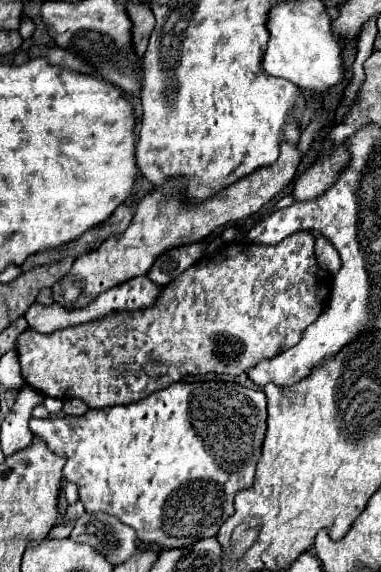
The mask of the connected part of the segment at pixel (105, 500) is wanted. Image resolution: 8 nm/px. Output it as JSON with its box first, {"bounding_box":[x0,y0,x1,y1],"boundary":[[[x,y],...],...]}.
{"bounding_box":[30,382,266,548],"boundary":[[[176,382],[170,384],[166,390],[154,392],[144,400],[138,400],[128,406],[110,406],[100,410],[88,410],[84,416],[66,416],[66,418],[46,418],[30,420],[30,430],[46,440],[52,452],[62,452],[68,462],[64,466],[64,476],[68,482],[78,486],[78,496],[86,508],[86,512],[106,512],[116,516],[120,522],[132,526],[136,536],[148,546],[162,546],[162,548],[186,548],[202,538],[212,538],[218,534],[218,528],[226,522],[228,516],[234,514],[234,496],[238,490],[246,488],[254,480],[254,470],[260,460],[262,442],[266,434],[266,394],[262,390],[250,390],[234,382]]]}

